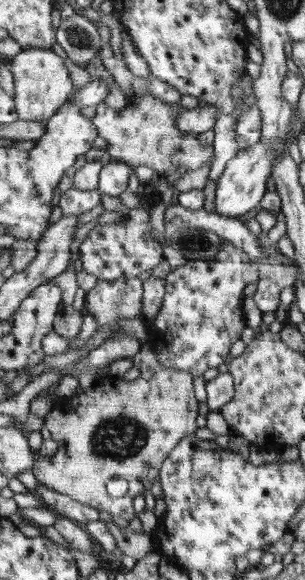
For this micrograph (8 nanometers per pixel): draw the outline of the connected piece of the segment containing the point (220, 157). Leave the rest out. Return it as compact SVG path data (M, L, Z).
M221 113L215 129L212 129L214 132L212 145L215 147L215 161L209 167L207 179L215 181L216 185L227 162L239 152L238 141L236 141L236 125L237 119L233 115Z

